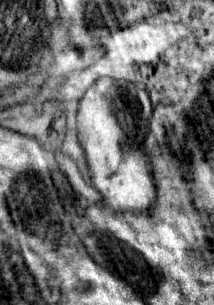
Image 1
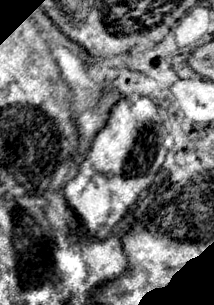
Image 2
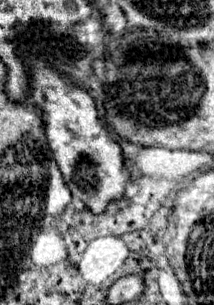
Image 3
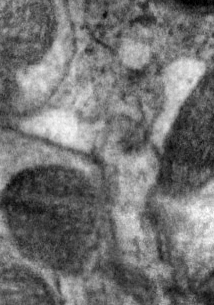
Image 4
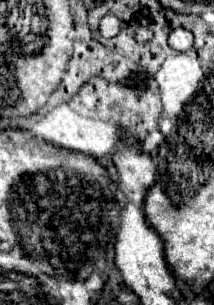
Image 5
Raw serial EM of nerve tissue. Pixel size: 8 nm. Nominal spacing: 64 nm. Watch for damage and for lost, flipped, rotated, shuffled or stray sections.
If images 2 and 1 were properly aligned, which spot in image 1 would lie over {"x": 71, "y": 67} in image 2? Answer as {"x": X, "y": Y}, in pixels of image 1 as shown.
{"x": 24, "y": 125}

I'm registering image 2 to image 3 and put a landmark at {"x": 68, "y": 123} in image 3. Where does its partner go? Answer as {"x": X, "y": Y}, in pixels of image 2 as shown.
{"x": 101, "y": 201}

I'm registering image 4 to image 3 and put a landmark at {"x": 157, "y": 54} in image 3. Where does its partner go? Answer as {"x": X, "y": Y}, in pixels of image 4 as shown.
{"x": 36, "y": 234}

